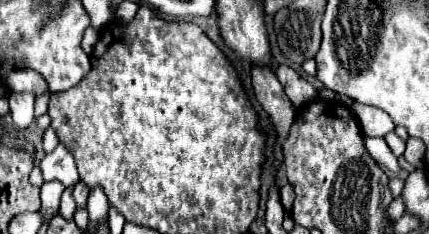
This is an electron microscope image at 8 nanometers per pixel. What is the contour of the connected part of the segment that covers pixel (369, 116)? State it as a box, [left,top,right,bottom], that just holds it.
[351,102,395,138]

